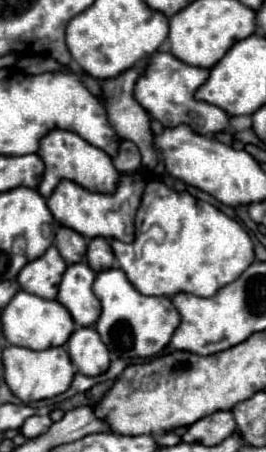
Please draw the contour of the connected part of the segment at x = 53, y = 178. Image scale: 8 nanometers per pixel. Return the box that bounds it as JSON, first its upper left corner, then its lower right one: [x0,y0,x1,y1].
[37,129,121,199]

